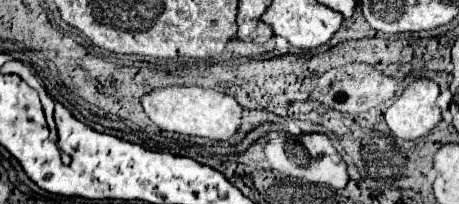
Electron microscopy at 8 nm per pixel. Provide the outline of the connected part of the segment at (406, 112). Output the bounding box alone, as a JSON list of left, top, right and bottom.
[384,79,440,141]

